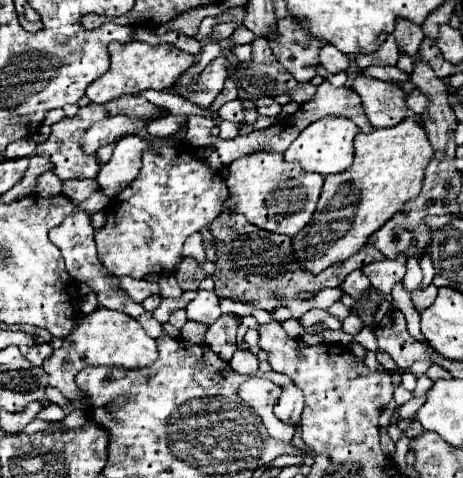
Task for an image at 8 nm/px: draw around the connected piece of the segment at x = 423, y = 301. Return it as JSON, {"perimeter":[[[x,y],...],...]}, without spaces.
{"perimeter":[[[430,285],[430,287],[428,287],[428,289],[424,289],[424,291],[412,293],[412,303],[414,303],[414,307],[416,307],[418,311],[428,309],[428,307],[434,303],[434,299],[436,299],[436,291],[438,291],[438,287]]]}

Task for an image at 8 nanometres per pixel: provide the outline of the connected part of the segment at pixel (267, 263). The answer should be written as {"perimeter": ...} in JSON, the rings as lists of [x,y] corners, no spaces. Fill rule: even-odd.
{"perimeter":[[[224,211],[210,227],[212,235],[218,241],[216,247],[216,273],[212,275],[214,291],[218,297],[228,297],[234,301],[252,301],[256,307],[262,305],[278,305],[282,301],[294,299],[300,291],[312,291],[312,289],[324,289],[324,287],[338,287],[342,283],[342,277],[352,273],[354,269],[364,267],[372,261],[382,261],[384,255],[368,243],[368,247],[360,249],[356,255],[352,255],[348,261],[328,267],[328,271],[320,275],[310,275],[302,267],[298,267],[298,261],[292,257],[292,245],[290,237],[286,235],[274,235],[270,231],[264,231],[260,227],[252,227],[246,217],[242,215],[230,215],[230,211]]]}

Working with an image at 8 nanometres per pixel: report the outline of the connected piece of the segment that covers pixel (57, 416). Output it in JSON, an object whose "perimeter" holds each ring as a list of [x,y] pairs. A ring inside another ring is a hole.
{"perimeter":[[[48,405],[38,413],[38,419],[48,419],[48,421],[62,421],[66,413],[58,405]]]}

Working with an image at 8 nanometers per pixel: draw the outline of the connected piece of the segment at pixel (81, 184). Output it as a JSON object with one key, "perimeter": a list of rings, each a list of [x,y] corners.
{"perimeter":[[[68,179],[62,183],[62,193],[70,199],[70,201],[80,201],[80,199],[88,199],[94,191],[98,191],[98,183],[96,179]]]}

